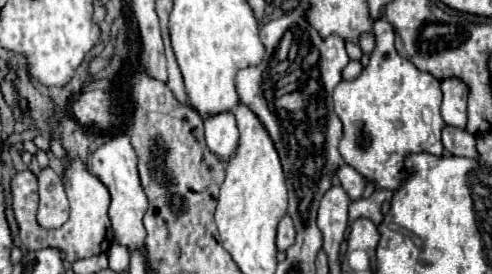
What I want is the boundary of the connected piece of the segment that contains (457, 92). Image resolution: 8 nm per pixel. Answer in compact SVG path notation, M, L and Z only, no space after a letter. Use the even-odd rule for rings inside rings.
M446 78L440 82L444 100L442 100L442 118L450 126L466 126L466 100L470 88L460 78Z

